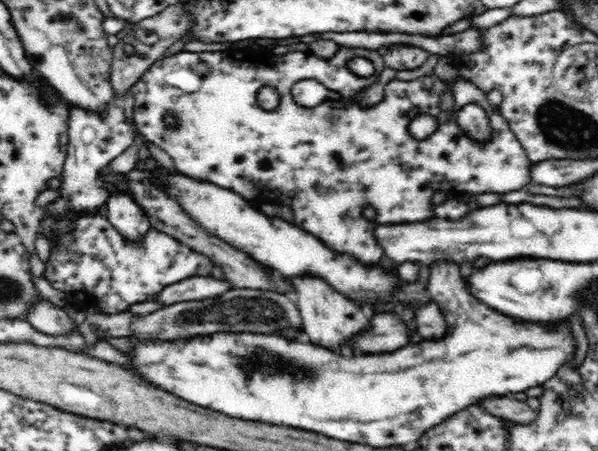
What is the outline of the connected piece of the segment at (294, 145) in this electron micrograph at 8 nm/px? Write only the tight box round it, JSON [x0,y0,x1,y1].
[127,48,531,266]

